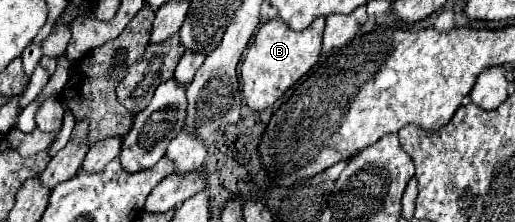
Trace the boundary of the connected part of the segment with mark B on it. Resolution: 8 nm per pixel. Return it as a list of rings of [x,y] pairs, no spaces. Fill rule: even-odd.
[[[324,17],[316,19],[304,31],[292,31],[282,19],[272,19],[264,23],[254,43],[246,51],[246,59],[240,67],[242,77],[242,93],[246,105],[254,111],[264,111],[272,107],[300,77],[304,77],[320,59],[322,51],[322,31],[324,31]]]

